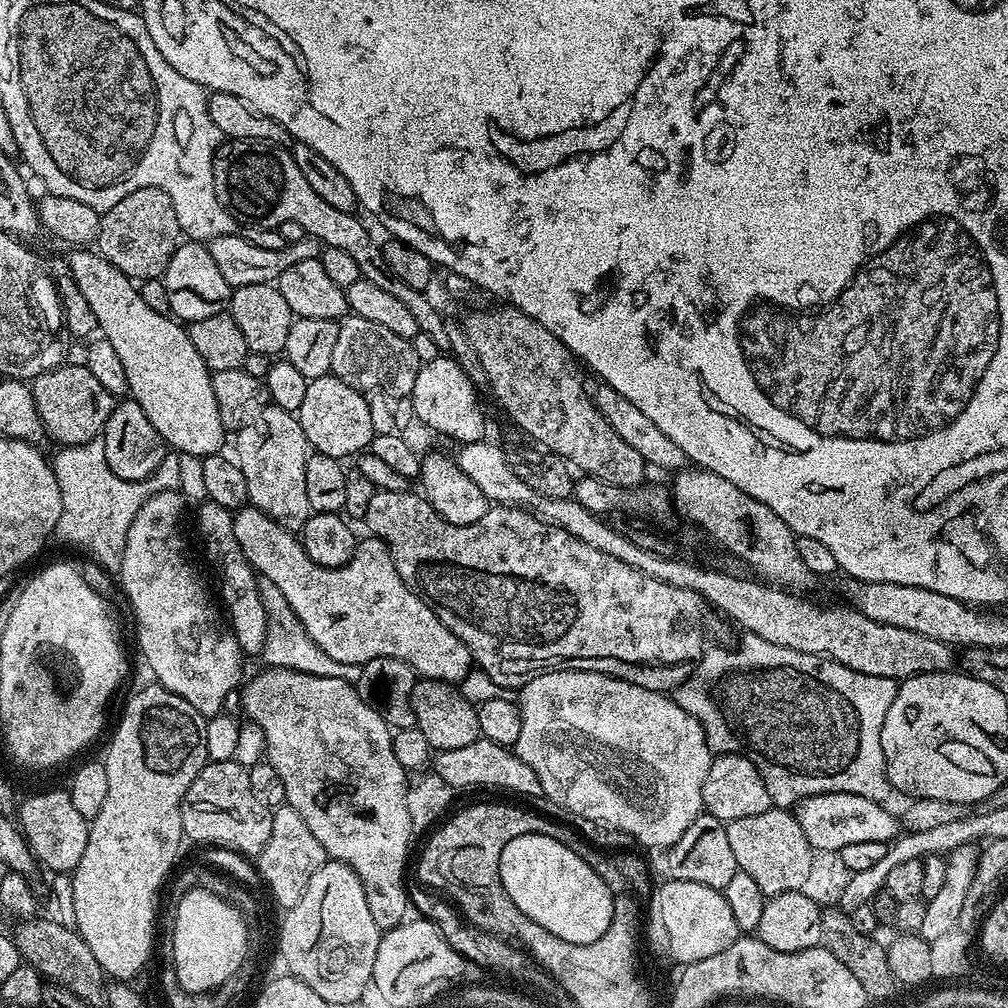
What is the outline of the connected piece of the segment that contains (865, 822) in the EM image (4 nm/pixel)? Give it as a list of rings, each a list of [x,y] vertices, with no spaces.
[[[823,792],[805,796],[795,805],[794,815],[798,826],[802,826],[802,834],[806,834],[806,842],[810,842],[813,850],[817,853],[839,854],[846,846],[857,842],[888,844],[901,835],[901,821],[896,816],[892,817],[884,807],[881,801],[862,798],[858,794]]]

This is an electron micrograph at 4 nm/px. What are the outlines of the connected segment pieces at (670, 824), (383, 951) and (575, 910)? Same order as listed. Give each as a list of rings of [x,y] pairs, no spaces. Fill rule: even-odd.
[[[545,670],[529,679],[519,689],[518,707],[522,718],[522,730],[518,733],[518,742],[514,746],[517,756],[538,774],[543,795],[549,796],[560,808],[573,812],[580,820],[593,820],[609,830],[617,828],[628,836],[633,836],[644,848],[661,848],[667,850],[678,838],[686,834],[686,826],[690,822],[701,819],[705,811],[703,804],[703,783],[706,782],[707,771],[710,770],[713,751],[708,747],[708,739],[704,728],[689,712],[682,710],[671,695],[657,692],[655,688],[634,686],[617,676],[607,676],[601,672],[574,672],[571,670]]]
[[[408,918],[381,935],[378,954],[374,954],[372,984],[374,988],[384,988],[384,996],[388,996],[392,1004],[407,1005],[460,968],[456,951],[450,946],[450,942],[446,942],[437,924],[427,918]]]
[[[528,836],[525,840],[516,840],[516,844],[508,844],[508,852],[504,852],[503,874],[510,889],[514,889],[514,899],[528,916],[536,916],[540,924],[548,924],[552,932],[560,932],[560,938],[571,944],[589,944],[598,942],[612,921],[616,897],[608,888],[603,878],[584,860],[576,860],[568,848],[560,848],[560,844],[552,844],[552,840],[540,840],[540,836]]]

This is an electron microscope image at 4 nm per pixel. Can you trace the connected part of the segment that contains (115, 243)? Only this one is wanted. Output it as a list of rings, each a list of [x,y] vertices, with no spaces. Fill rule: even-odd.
[[[143,188],[134,190],[134,194],[126,194],[122,202],[102,213],[94,248],[122,274],[133,281],[143,282],[163,277],[170,258],[181,243],[178,214],[174,214],[174,202],[170,202],[170,194],[157,188]]]

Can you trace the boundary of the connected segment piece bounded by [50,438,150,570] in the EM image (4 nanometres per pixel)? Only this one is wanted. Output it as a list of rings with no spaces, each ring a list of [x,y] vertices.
[[[103,439],[64,446],[59,451],[50,462],[62,494],[62,514],[56,523],[55,539],[73,544],[104,568],[119,569],[130,522],[142,502],[148,500],[149,485],[138,480],[123,480],[110,470]]]

